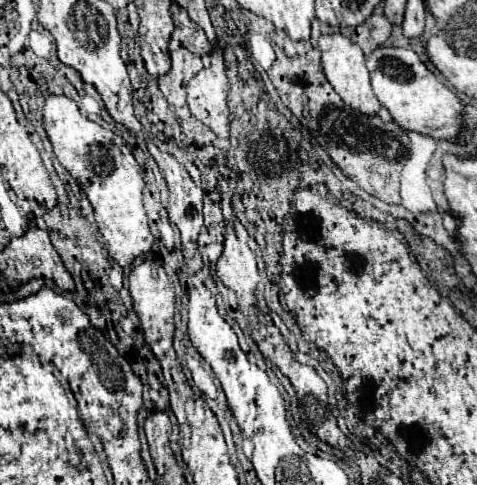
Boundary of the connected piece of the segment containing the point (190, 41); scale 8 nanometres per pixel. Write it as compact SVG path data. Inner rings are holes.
M174 1L172 7L170 7L170 13L172 13L172 19L174 19L174 33L172 37L178 39L188 51L192 51L194 55L206 55L210 53L212 45L210 41L206 39L202 27L198 23L194 23L188 13Z

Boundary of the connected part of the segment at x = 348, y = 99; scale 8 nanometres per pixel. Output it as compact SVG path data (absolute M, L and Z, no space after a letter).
M334 33L334 35L320 37L320 51L322 51L324 73L326 73L328 81L332 83L332 87L336 89L336 93L344 99L344 103L362 115L378 115L382 105L372 91L370 73L366 69L366 57L364 57L362 49L354 41L350 41L348 37Z

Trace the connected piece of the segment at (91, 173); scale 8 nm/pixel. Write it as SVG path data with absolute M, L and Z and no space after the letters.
M48 97L42 113L54 155L88 195L110 257L120 267L130 267L138 255L148 253L154 245L148 217L142 207L142 189L146 185L142 167L120 135L86 119L72 99Z

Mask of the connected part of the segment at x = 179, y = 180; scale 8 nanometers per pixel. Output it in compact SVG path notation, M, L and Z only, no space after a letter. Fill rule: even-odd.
M148 141L148 151L150 155L156 159L158 167L160 167L160 173L164 175L166 179L166 185L168 185L168 191L170 191L170 203L168 203L168 215L170 215L170 221L178 225L180 233L182 233L182 247L184 247L184 257L186 259L192 259L198 251L198 245L196 245L196 239L198 239L198 233L200 233L200 227L204 225L204 219L202 219L202 189L194 185L192 177L188 175L188 171L176 161L176 157L168 155L168 153L162 153L152 141Z

